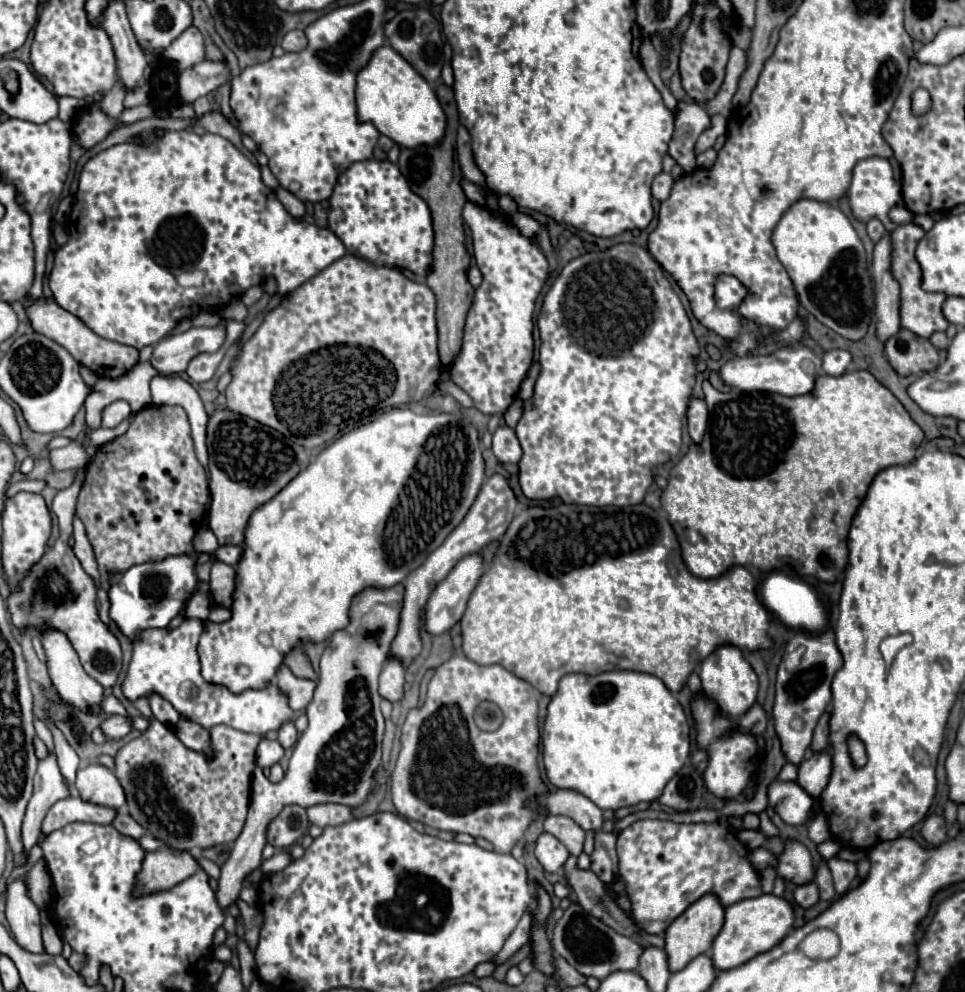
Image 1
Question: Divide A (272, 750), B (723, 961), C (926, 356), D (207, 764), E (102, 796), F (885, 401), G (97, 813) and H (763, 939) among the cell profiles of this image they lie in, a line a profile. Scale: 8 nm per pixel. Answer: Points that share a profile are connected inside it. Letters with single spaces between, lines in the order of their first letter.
A
B H
C
D
E
F
G

